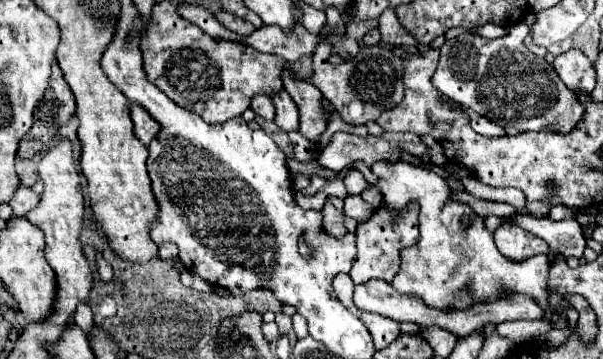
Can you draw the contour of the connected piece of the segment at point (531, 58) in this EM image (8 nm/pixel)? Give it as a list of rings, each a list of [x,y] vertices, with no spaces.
[[[516,23],[508,29],[508,35],[500,39],[484,39],[466,33],[446,39],[440,49],[440,63],[432,77],[432,85],[444,97],[470,107],[498,125],[520,119],[522,131],[538,131],[542,127],[572,131],[582,119],[582,105],[560,81],[554,67],[524,45],[526,35],[528,25]]]

